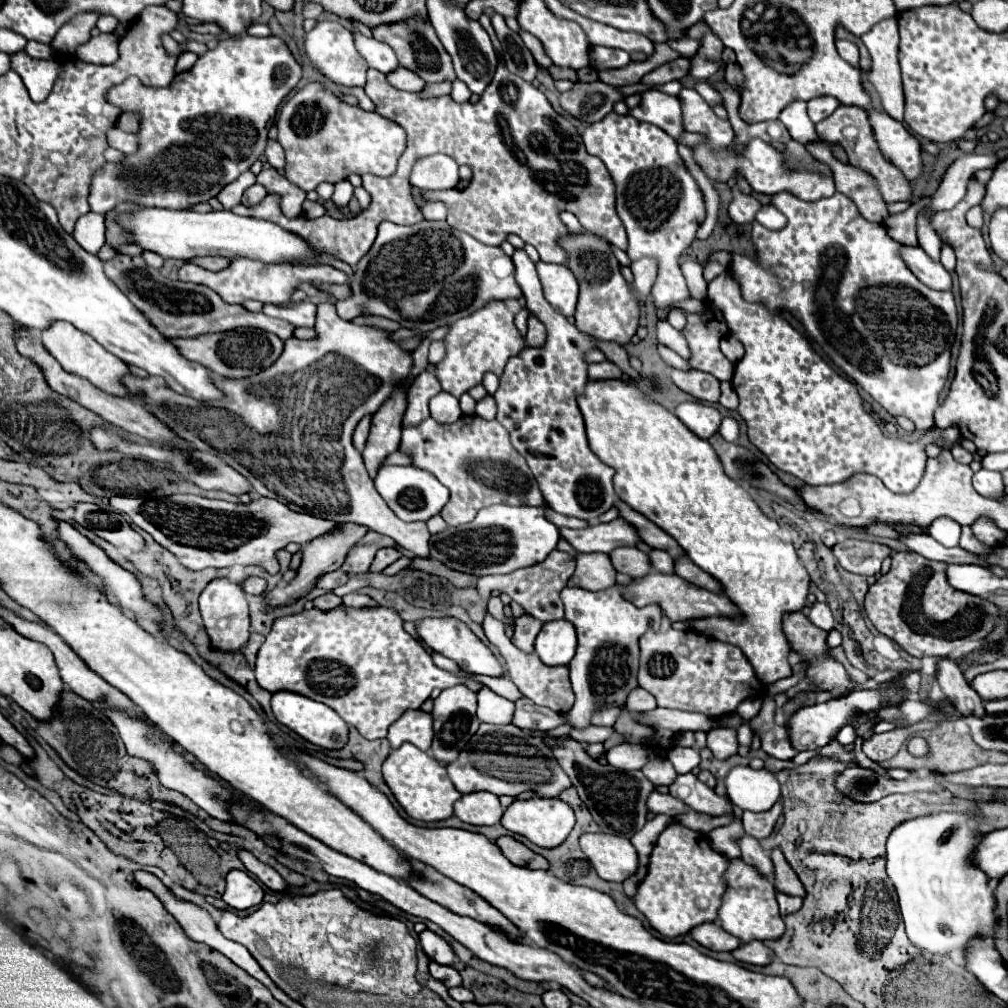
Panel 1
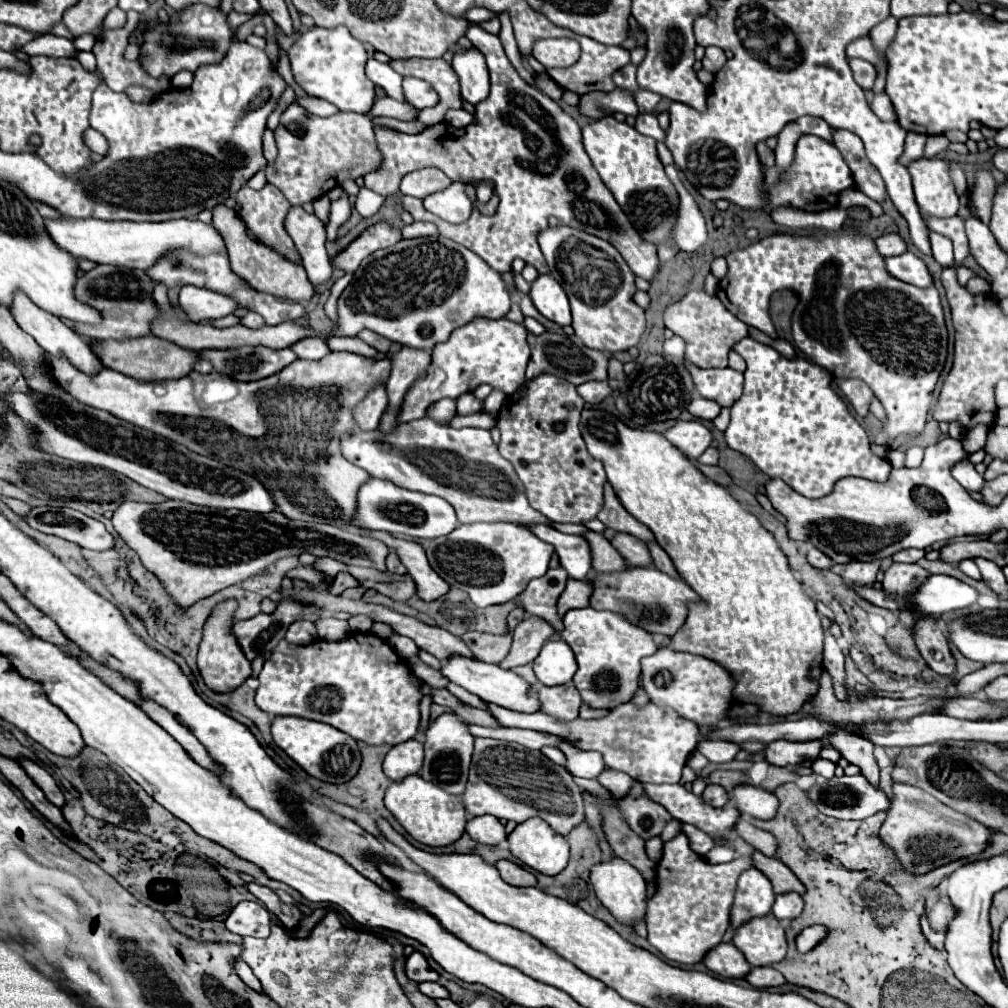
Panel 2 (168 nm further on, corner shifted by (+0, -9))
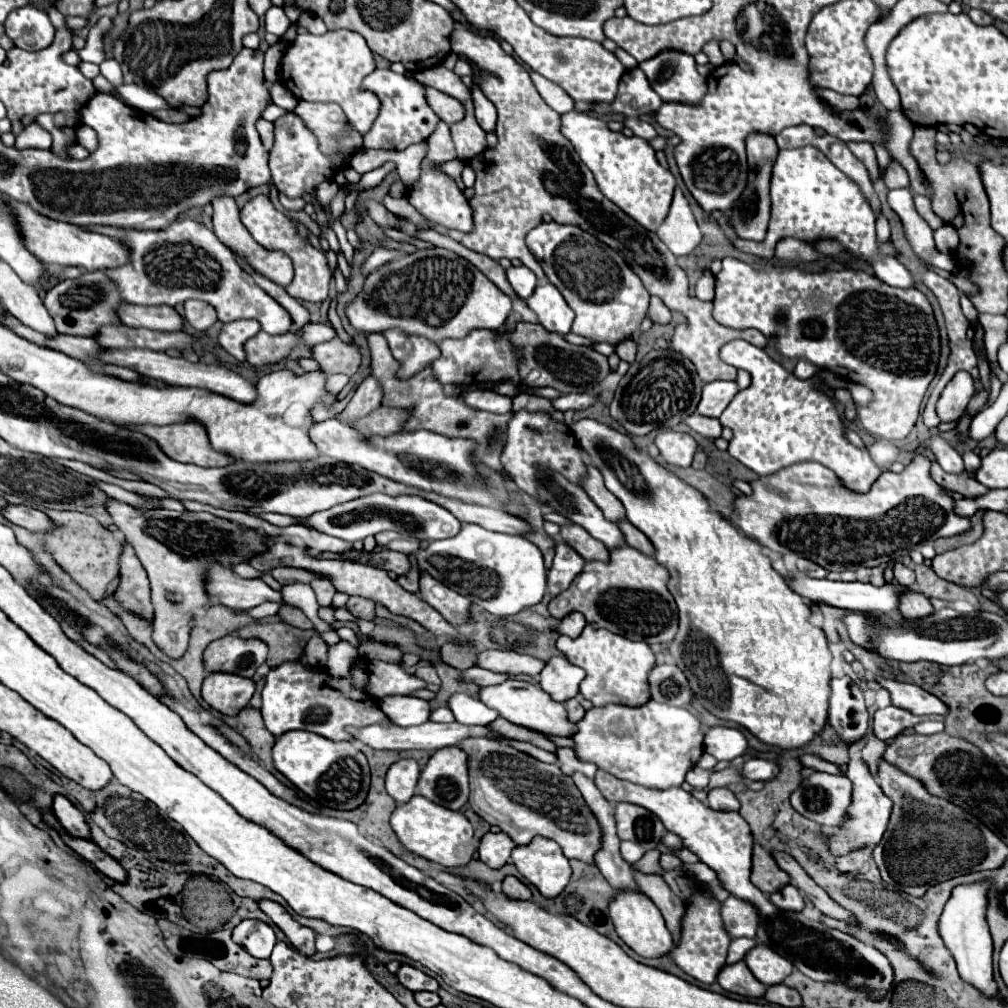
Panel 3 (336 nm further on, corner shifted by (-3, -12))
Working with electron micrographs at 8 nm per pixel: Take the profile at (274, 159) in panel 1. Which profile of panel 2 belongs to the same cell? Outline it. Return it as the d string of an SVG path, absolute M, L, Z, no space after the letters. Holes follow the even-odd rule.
M267 128L265 134L263 134L263 154L267 158L267 162L271 164L273 158L277 156L277 146L275 146L275 140L273 140L273 132Z

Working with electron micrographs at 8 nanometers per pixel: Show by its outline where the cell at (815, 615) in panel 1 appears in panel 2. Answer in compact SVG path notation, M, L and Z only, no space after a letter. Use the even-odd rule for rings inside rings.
M833 636L825 638L825 650L823 650L823 664L825 670L829 672L831 680L833 680L833 688L835 688L835 696L837 700L847 700L849 698L849 688L845 684L845 656L837 644L837 640Z

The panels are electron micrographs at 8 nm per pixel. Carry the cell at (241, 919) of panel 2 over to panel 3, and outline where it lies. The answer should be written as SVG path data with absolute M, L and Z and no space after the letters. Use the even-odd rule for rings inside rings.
M244 919L232 929L232 937L238 945L242 945L250 955L268 959L272 953L272 947L276 945L276 935L274 929L256 919Z

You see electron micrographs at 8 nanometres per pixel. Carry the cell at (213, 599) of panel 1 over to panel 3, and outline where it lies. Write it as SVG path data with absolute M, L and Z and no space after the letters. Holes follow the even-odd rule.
M208 673L202 683L204 701L220 713L236 715L250 703L254 681L236 673Z

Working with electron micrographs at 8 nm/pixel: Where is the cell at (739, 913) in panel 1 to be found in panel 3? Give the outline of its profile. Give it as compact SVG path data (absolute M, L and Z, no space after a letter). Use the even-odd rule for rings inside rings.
M756 943L746 953L744 961L748 969L754 973L754 977L764 985L782 983L794 971L794 965L790 965L790 961L786 961L782 955L774 953L774 949L762 943Z

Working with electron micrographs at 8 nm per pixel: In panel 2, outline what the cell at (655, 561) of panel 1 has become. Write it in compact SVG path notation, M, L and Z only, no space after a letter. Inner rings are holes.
M611 528L603 530L603 536L613 544L613 548L625 558L629 566L643 566L651 564L651 556L647 554L647 544L631 534L623 534Z

